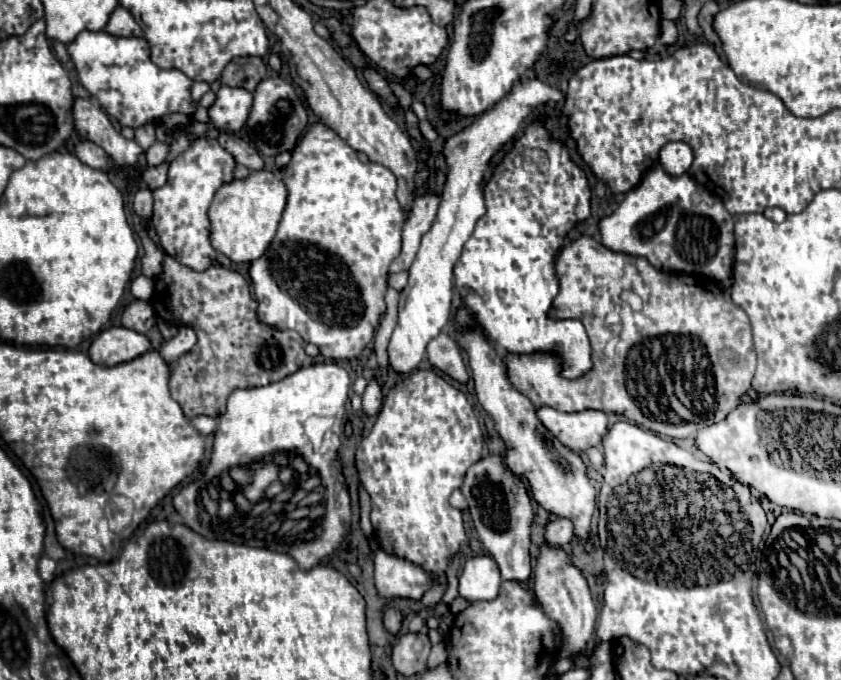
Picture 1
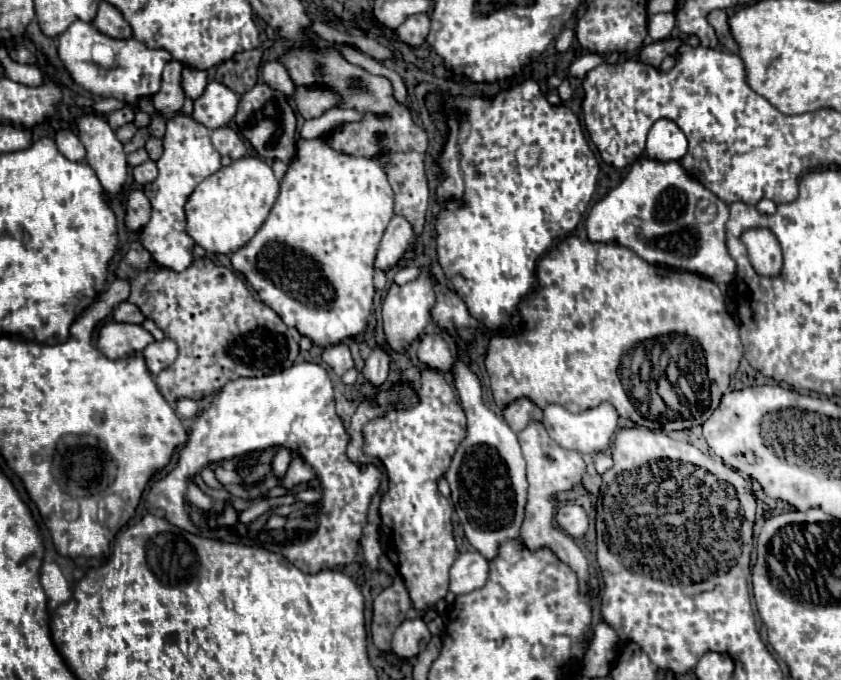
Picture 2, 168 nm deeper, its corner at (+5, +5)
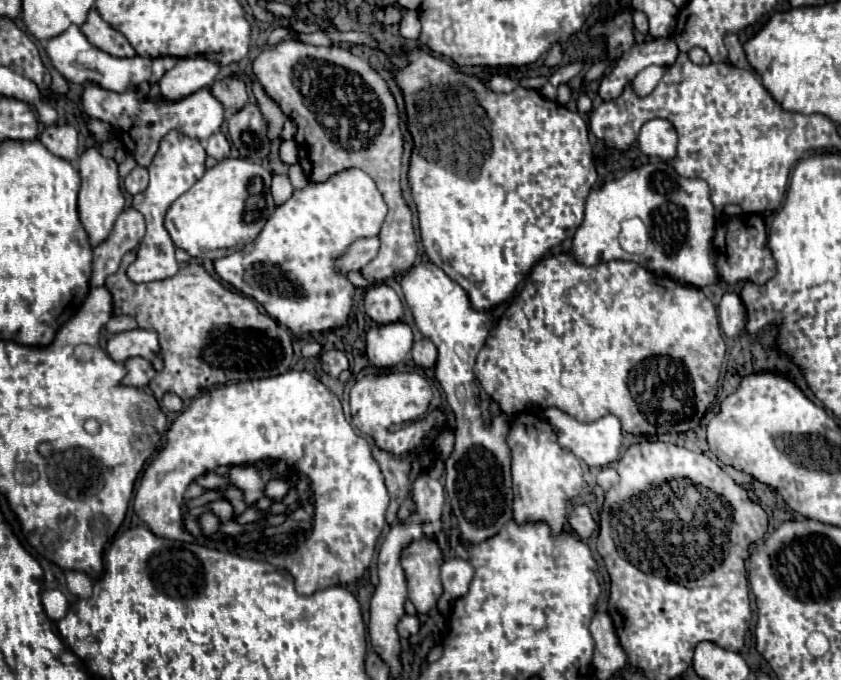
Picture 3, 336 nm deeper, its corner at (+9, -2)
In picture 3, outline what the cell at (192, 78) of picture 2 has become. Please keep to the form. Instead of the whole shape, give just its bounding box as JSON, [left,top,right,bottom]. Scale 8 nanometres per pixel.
[160,58,220,100]

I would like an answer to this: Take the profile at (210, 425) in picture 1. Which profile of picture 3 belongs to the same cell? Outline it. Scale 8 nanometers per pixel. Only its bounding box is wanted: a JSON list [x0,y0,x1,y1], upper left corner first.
[162,392,182,412]

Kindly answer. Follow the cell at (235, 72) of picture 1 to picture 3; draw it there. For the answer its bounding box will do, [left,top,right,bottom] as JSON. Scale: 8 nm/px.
[212,76,248,114]

